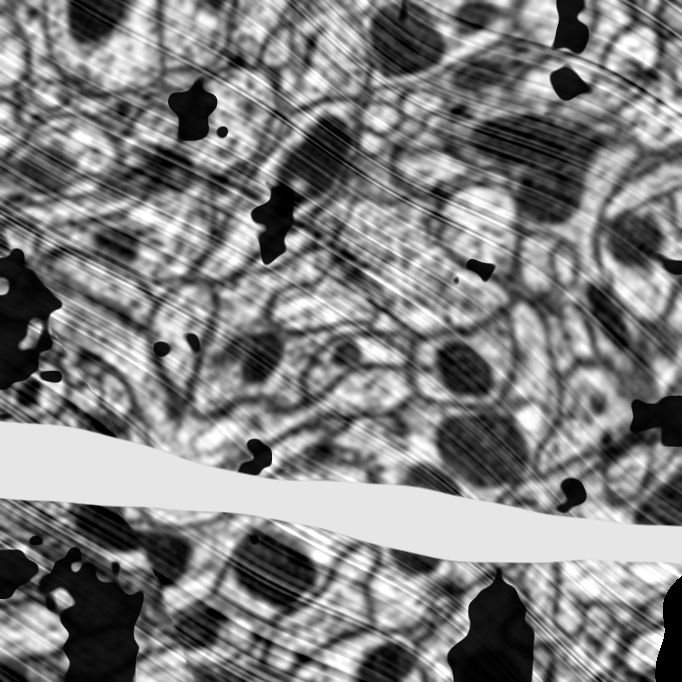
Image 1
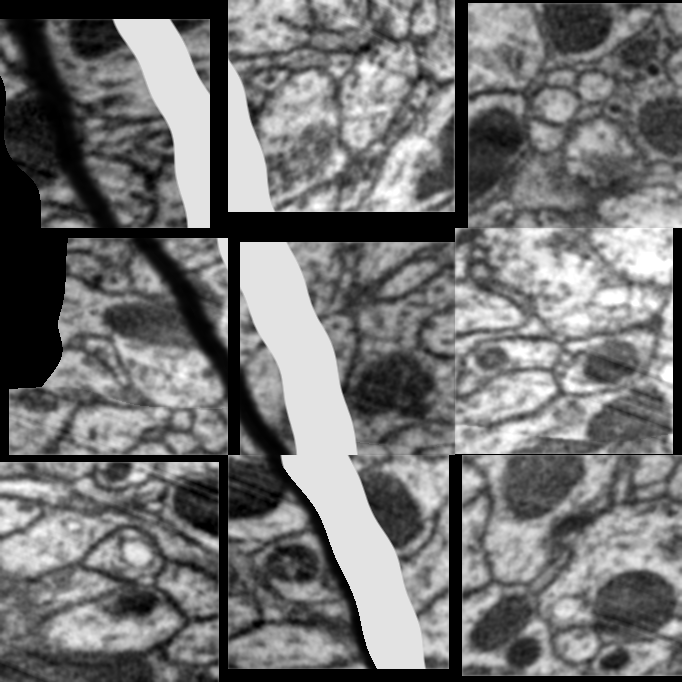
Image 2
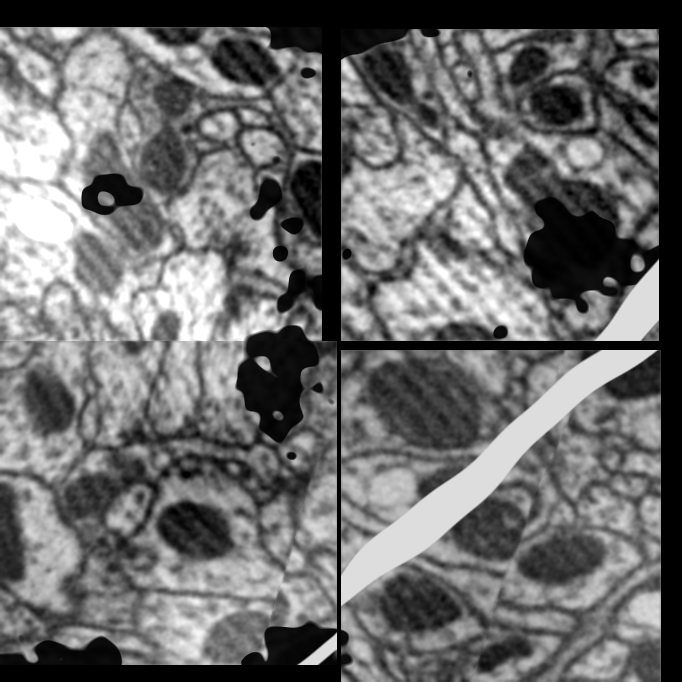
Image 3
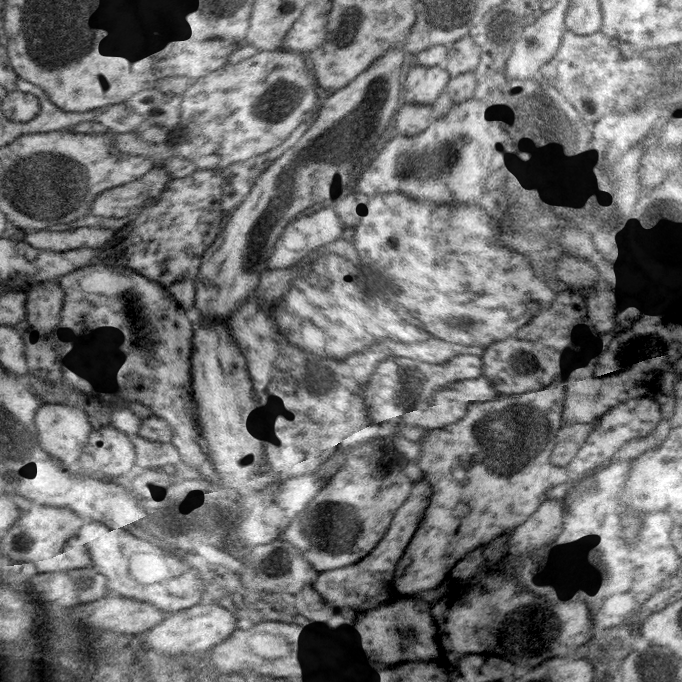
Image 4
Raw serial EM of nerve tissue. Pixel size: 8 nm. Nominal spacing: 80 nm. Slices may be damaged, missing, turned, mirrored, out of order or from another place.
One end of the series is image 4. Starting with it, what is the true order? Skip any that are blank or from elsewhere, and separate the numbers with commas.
4, 1, 2, 3

